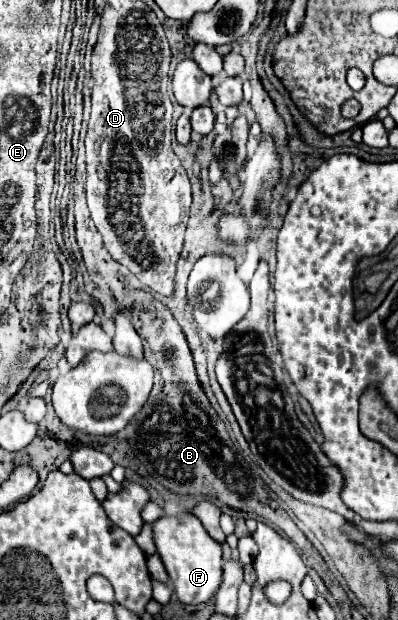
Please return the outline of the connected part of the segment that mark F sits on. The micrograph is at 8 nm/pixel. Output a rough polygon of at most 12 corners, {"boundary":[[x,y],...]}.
{"boundary":[[194,514],[152,524],[182,604],[222,584],[222,544]]}

